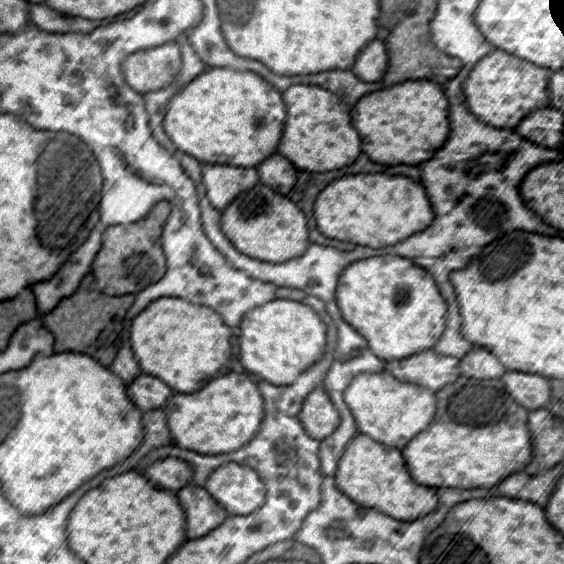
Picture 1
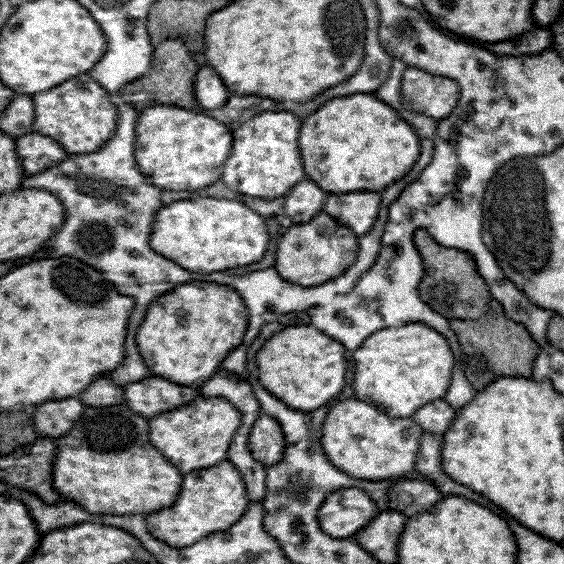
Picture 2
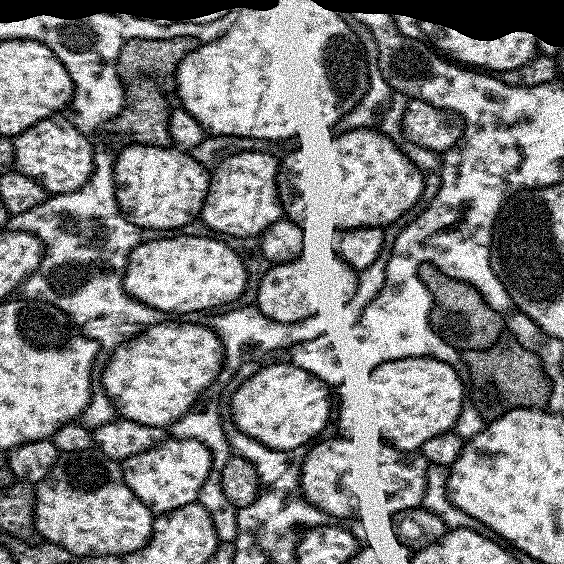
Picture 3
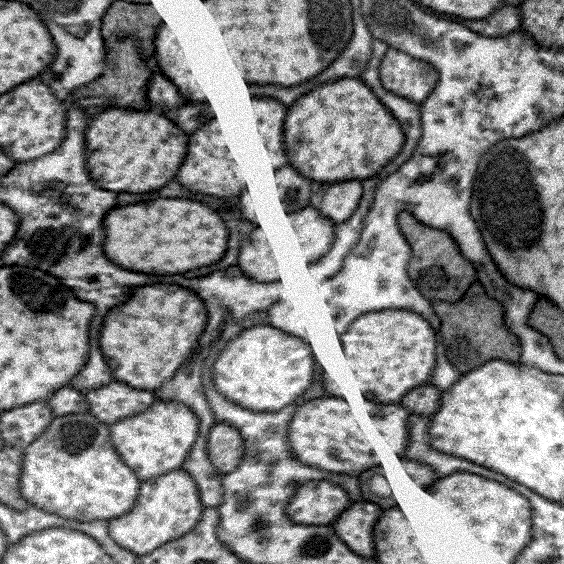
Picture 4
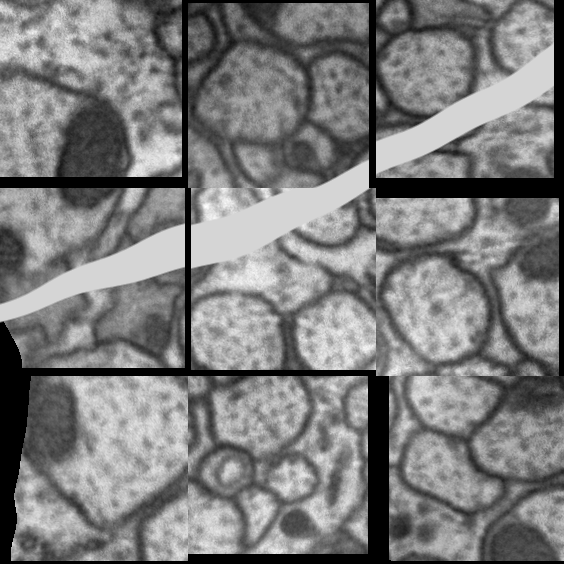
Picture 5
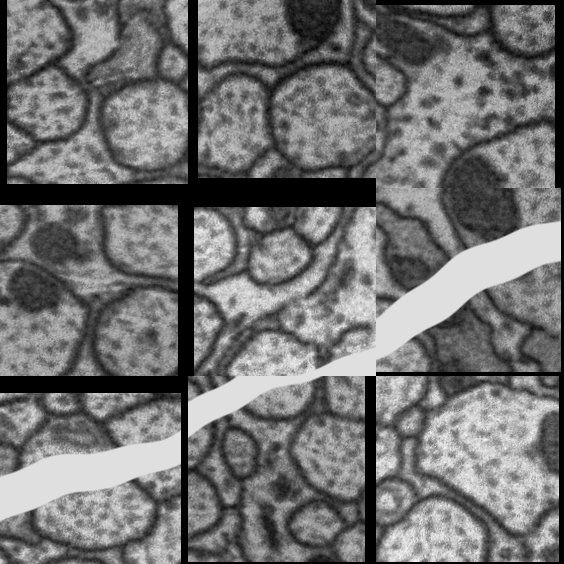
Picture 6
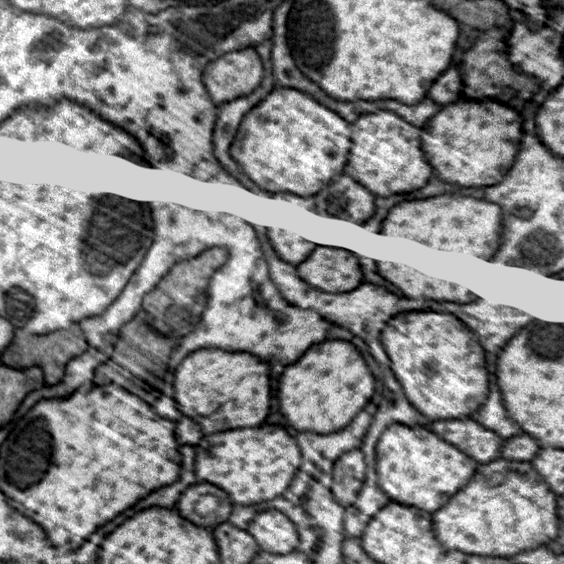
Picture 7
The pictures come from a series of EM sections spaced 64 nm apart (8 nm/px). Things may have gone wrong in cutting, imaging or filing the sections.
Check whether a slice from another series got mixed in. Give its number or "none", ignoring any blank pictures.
none

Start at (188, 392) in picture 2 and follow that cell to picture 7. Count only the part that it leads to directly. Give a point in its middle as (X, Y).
(482, 446)

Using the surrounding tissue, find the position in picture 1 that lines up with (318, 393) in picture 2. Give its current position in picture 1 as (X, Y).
(267, 371)

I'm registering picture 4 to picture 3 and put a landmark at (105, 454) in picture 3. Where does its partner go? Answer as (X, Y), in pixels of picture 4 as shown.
(97, 415)

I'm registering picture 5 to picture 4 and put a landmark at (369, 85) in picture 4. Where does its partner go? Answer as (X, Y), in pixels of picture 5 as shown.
(223, 46)

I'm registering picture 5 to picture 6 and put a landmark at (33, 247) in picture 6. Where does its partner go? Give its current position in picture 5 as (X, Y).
(546, 213)

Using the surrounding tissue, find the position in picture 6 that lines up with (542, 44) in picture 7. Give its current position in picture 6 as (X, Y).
(86, 36)

